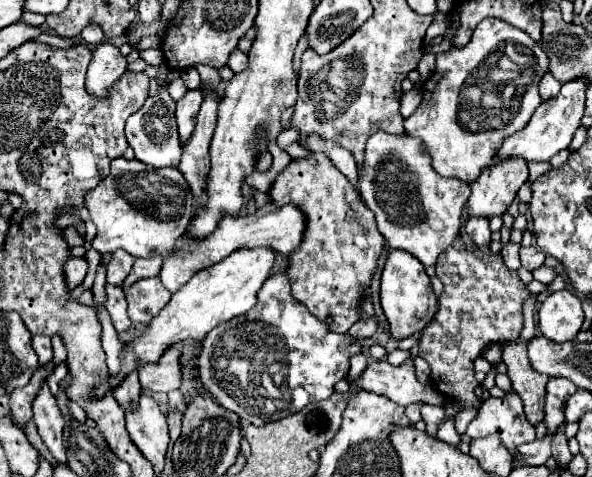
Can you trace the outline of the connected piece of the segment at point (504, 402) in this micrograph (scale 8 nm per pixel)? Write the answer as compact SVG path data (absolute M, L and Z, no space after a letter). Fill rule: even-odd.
M515 392L503 398L483 400L477 418L467 426L469 438L483 438L489 434L497 434L511 454L515 454L519 444L535 440L535 428L527 422L521 398Z

